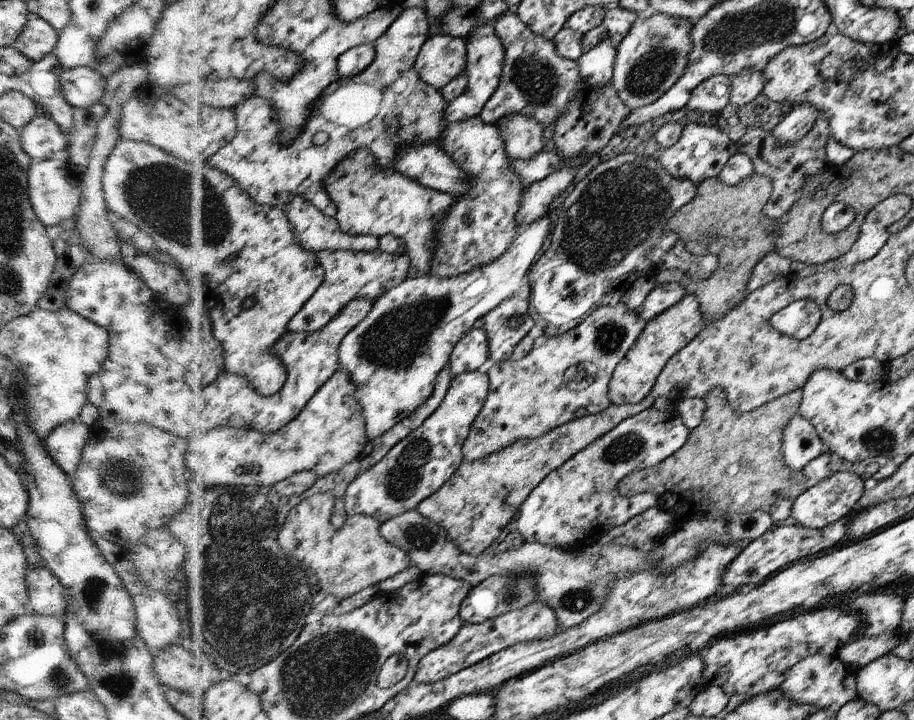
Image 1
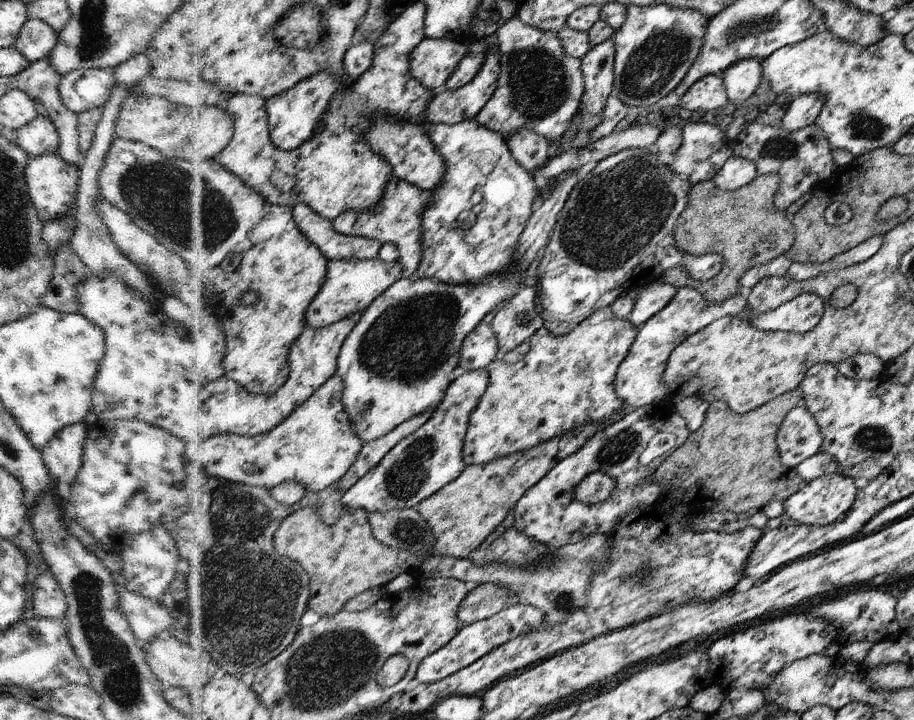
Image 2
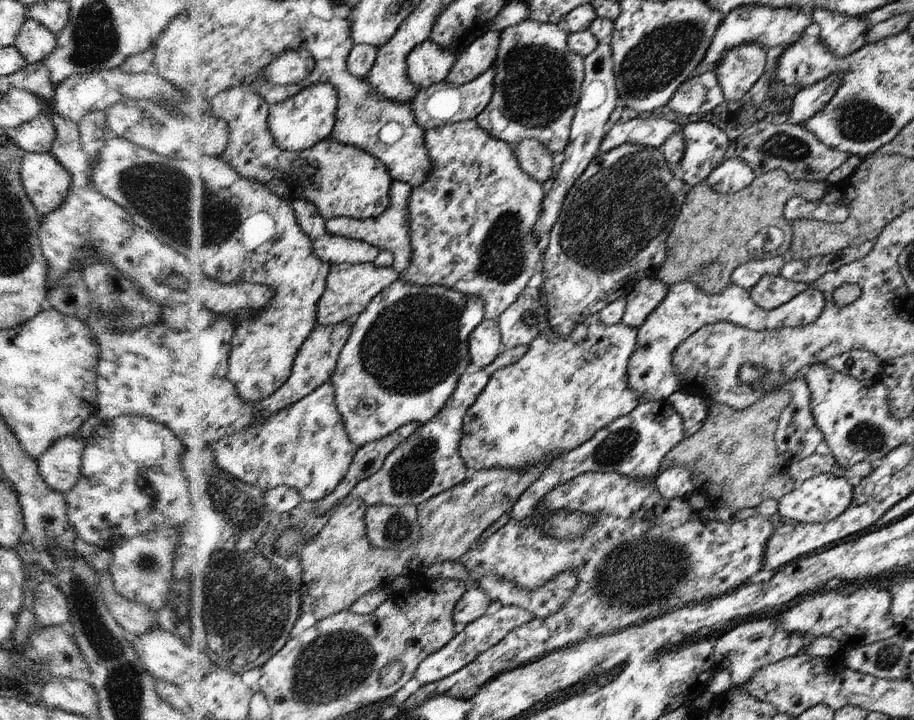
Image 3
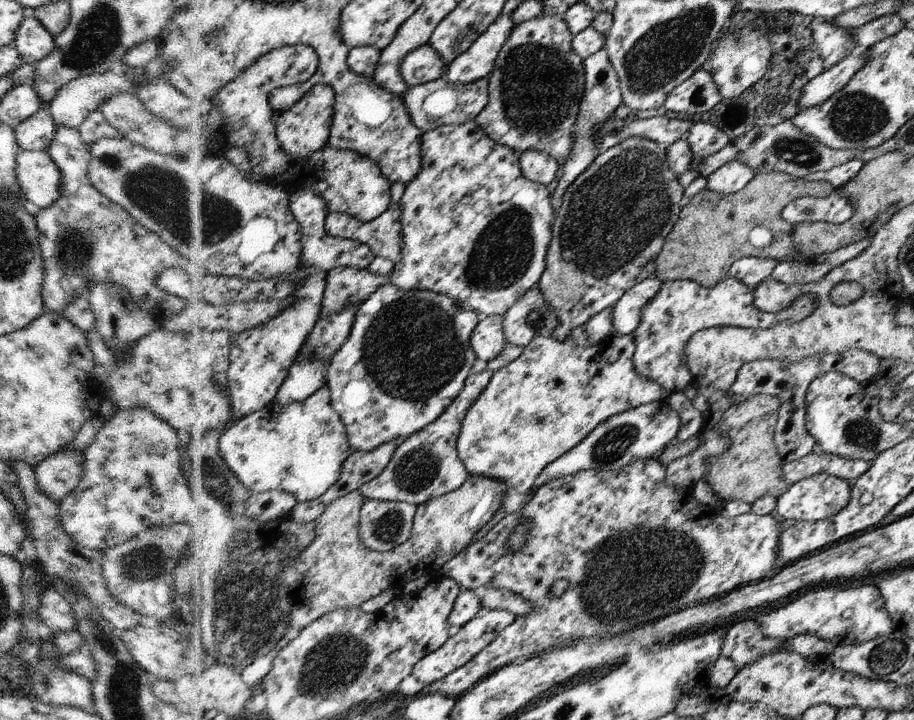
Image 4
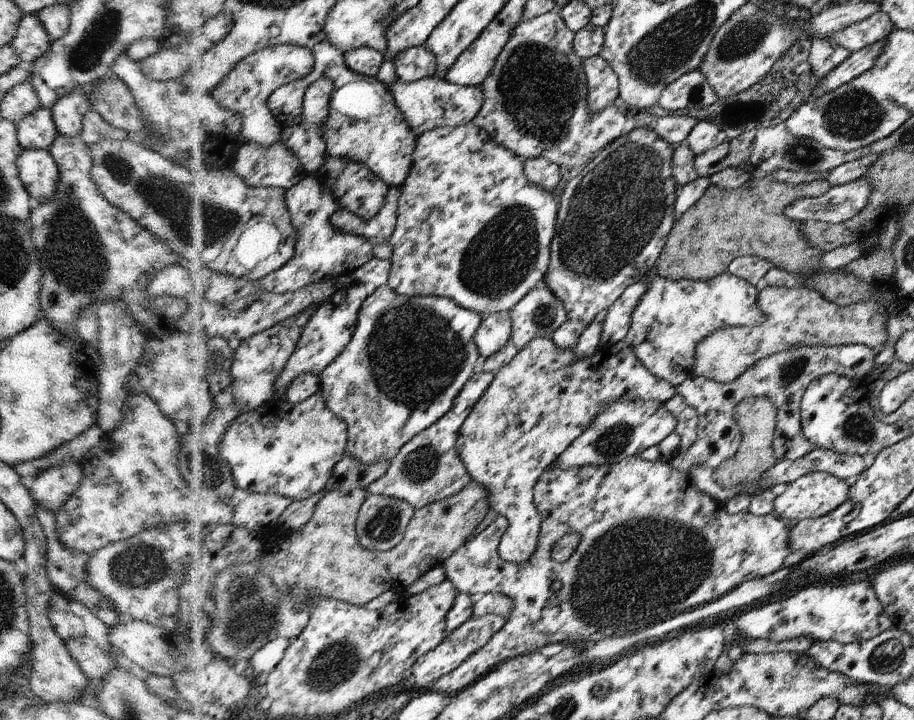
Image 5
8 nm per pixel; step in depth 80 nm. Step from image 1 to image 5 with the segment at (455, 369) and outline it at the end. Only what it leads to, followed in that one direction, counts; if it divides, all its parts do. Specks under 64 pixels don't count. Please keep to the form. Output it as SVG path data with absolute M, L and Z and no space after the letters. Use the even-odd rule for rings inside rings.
M498 312L495 315L484 317L483 324L475 334L474 345L480 350L479 364L476 372L481 370L481 365L496 355L511 339L513 331L513 317L511 312Z

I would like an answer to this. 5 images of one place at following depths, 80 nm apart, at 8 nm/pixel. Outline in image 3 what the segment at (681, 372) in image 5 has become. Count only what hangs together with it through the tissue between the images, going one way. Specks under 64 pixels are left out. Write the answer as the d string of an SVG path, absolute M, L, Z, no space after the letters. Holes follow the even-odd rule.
M688 281L669 285L666 298L648 315L643 326L637 328L636 346L627 362L627 387L634 393L639 393L640 403L664 401L682 386L675 373L674 352L699 328L720 321L753 331L808 326L822 314L826 303L822 292L806 289L786 304L767 311L755 303L748 290L734 283L728 285L725 292L717 295L705 293Z

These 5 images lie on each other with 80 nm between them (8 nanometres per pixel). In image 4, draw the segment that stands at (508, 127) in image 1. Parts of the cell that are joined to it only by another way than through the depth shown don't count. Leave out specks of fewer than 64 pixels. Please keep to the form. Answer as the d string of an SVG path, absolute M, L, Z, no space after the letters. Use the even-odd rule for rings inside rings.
M526 150L518 158L527 180L547 186L556 178L559 164L548 154L538 150Z

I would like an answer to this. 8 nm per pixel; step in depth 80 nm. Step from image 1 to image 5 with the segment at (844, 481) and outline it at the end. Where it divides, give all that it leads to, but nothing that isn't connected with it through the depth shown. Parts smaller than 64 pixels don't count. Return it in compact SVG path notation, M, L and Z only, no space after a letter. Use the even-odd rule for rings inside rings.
M823 471L809 473L786 485L786 491L774 500L774 514L778 514L780 519L786 518L796 522L821 518L845 504L849 495L850 488L838 477Z

